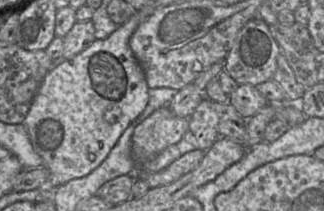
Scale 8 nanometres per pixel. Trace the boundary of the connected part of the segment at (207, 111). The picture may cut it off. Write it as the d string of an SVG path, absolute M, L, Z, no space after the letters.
M204 97L189 119L189 131L198 142L198 149L209 150L219 138L219 118L213 108L213 102Z

